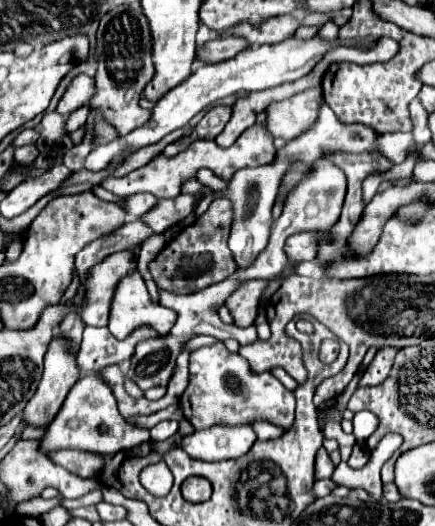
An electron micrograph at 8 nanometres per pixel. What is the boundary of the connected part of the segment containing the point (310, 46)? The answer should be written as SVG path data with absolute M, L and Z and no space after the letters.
M311 36L307 40L301 38L291 38L279 44L265 44L265 46L251 46L245 52L239 52L235 58L225 60L225 62L217 62L217 64L203 64L197 68L197 72L193 72L185 82L181 82L177 88L173 88L173 92L167 92L151 110L151 118L137 130L129 132L127 136L123 136L121 140L113 140L109 144L103 146L95 146L91 150L91 154L85 158L83 168L89 172L99 172L111 166L111 162L115 158L125 160L127 156L135 154L137 150L157 144L163 136L167 136L169 132L177 130L177 128L185 128L189 124L189 120L205 110L207 106L211 106L213 102L229 96L229 94L237 94L241 90L245 92L253 92L253 90L265 90L271 86L279 86L283 82L295 82L307 74L313 72L313 68L317 66L317 62L333 48L339 46L351 46L351 48L361 48L361 50L369 50L377 44L377 36L367 36L361 40L321 40L321 36Z

